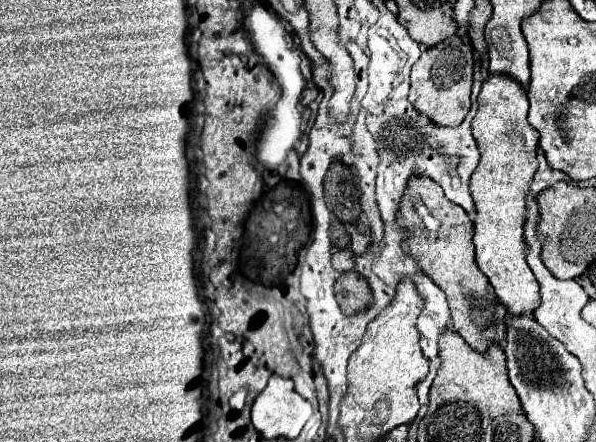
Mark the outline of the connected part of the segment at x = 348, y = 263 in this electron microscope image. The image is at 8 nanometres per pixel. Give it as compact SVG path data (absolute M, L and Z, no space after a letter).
M342 248L342 250L334 250L332 254L332 266L338 270L338 272L348 272L354 268L354 254L352 250L348 248Z

